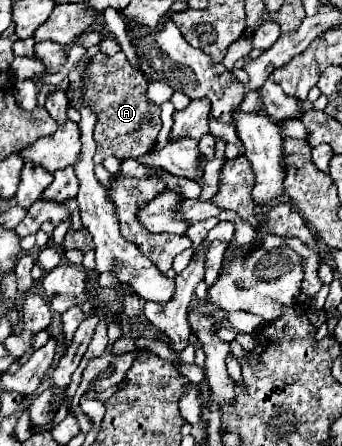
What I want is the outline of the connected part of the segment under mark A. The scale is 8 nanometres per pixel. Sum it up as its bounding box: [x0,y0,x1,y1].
[66,51,162,161]

